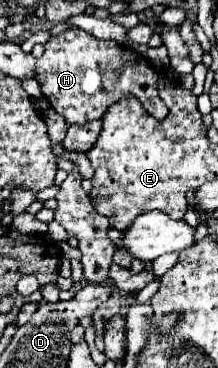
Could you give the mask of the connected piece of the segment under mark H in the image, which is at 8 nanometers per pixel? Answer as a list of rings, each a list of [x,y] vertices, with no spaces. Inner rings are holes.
[[[77,26],[47,40],[43,56],[35,62],[35,80],[41,84],[41,92],[49,100],[49,106],[61,114],[67,124],[81,126],[99,120],[105,110],[123,96],[135,96],[157,120],[165,118],[169,112],[159,98],[159,74],[145,56],[129,46],[123,48],[117,42],[97,40],[93,34]]]

